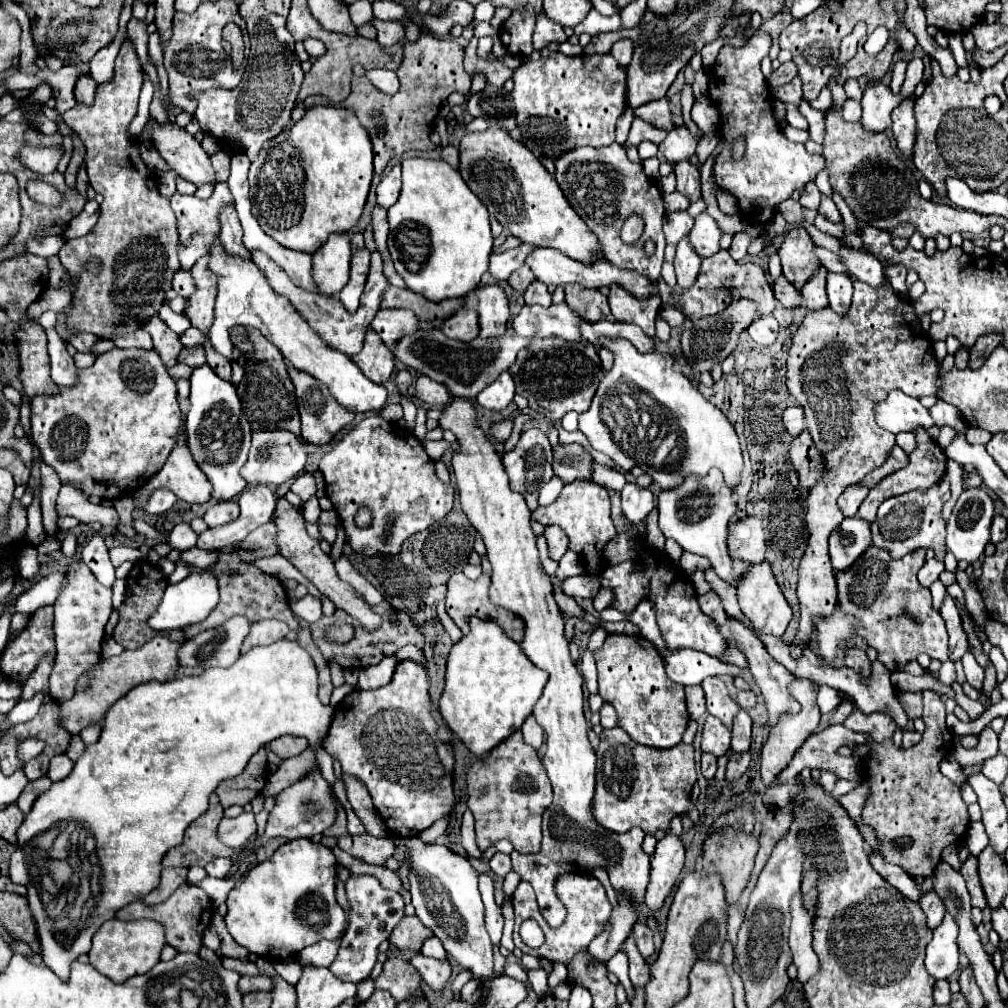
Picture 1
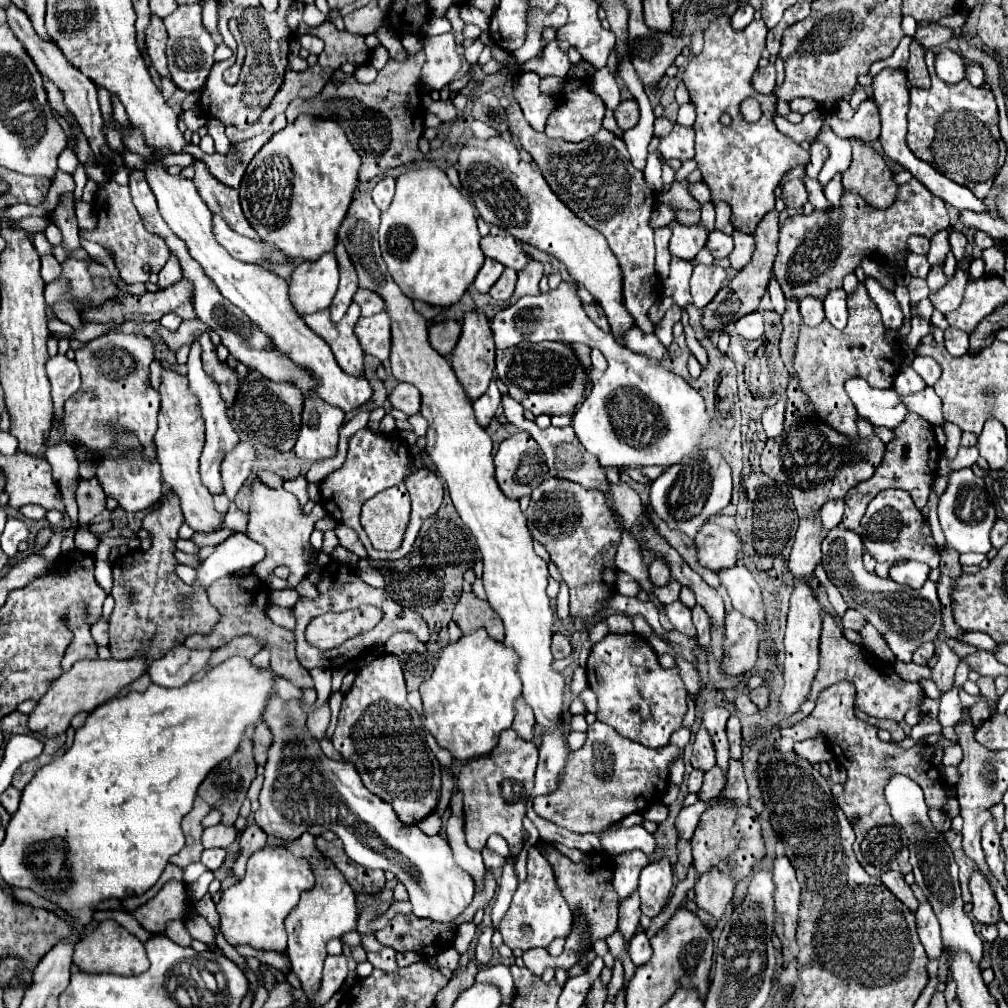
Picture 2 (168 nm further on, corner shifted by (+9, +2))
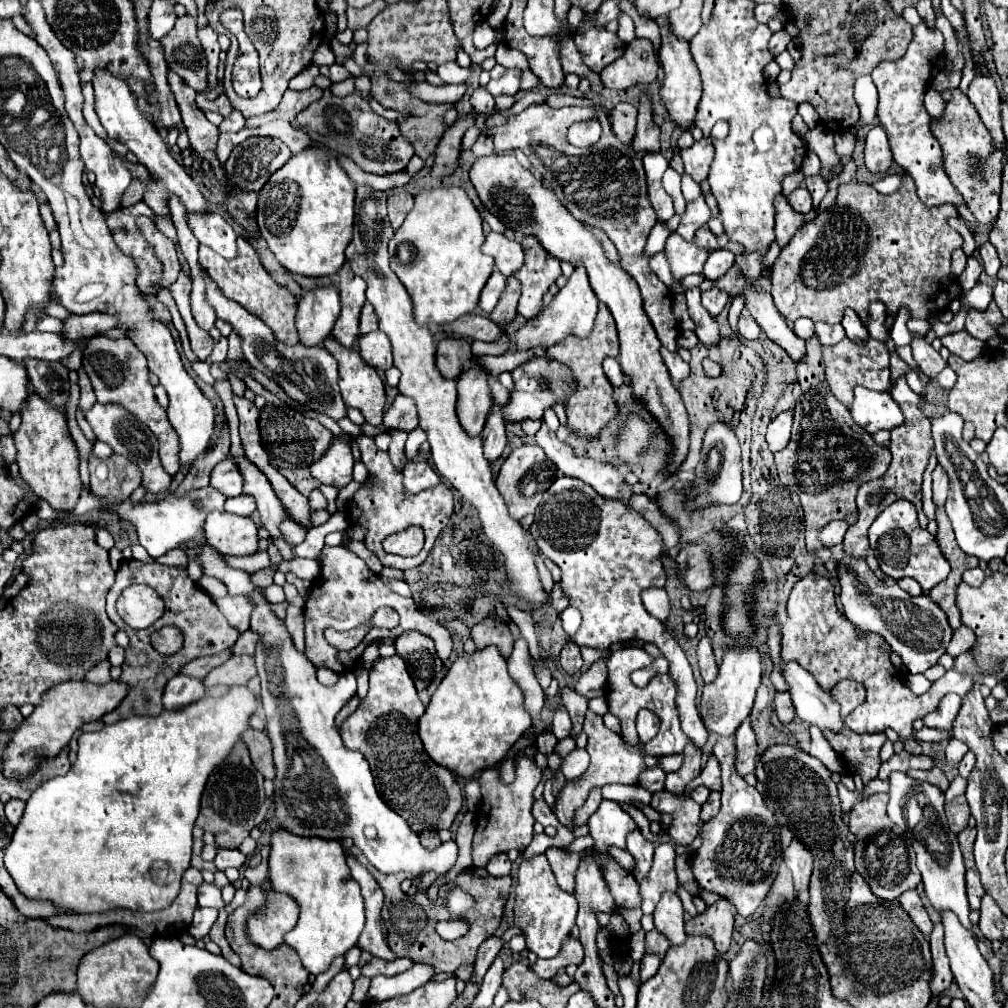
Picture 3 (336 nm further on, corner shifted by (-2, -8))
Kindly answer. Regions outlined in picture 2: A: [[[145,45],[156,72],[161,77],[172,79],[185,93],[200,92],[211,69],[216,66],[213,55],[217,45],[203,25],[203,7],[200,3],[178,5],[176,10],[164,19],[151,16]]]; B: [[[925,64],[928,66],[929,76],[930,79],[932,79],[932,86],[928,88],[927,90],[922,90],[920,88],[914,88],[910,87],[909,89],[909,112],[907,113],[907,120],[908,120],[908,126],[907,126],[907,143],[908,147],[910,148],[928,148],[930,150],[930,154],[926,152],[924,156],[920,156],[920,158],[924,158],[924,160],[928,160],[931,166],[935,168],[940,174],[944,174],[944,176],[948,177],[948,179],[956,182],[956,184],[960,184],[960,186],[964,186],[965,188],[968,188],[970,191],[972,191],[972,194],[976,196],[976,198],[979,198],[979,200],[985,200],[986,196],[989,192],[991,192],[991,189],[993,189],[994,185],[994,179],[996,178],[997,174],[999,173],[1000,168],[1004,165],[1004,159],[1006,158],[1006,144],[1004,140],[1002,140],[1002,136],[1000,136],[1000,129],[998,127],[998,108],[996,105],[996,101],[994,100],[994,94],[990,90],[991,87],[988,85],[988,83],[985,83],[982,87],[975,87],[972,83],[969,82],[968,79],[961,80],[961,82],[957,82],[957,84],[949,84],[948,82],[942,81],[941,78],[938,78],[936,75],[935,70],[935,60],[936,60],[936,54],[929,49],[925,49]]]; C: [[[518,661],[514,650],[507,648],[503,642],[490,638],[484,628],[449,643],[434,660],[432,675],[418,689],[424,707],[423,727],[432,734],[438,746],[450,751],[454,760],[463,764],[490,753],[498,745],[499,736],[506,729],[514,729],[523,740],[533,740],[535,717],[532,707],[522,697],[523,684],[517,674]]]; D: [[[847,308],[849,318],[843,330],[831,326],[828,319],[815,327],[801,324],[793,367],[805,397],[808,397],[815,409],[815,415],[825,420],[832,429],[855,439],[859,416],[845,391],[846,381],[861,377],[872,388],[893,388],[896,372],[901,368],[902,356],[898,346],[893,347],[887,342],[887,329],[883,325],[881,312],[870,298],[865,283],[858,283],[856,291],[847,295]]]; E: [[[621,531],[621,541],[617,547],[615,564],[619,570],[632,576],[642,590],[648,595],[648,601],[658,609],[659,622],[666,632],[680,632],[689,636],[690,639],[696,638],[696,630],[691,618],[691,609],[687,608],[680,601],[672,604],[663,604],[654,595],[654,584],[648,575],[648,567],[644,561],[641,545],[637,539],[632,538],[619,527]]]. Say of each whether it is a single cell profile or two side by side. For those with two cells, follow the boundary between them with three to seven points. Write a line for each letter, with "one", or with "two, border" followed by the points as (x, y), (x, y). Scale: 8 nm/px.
A: two, border (163, 19), (163, 26), (166, 30), (164, 53), (168, 74), (171, 78)
B: one
C: two, border (521, 696), (513, 703), (514, 717), (511, 728)
D: one
E: two, border (665, 606), (664, 614), (676, 631)

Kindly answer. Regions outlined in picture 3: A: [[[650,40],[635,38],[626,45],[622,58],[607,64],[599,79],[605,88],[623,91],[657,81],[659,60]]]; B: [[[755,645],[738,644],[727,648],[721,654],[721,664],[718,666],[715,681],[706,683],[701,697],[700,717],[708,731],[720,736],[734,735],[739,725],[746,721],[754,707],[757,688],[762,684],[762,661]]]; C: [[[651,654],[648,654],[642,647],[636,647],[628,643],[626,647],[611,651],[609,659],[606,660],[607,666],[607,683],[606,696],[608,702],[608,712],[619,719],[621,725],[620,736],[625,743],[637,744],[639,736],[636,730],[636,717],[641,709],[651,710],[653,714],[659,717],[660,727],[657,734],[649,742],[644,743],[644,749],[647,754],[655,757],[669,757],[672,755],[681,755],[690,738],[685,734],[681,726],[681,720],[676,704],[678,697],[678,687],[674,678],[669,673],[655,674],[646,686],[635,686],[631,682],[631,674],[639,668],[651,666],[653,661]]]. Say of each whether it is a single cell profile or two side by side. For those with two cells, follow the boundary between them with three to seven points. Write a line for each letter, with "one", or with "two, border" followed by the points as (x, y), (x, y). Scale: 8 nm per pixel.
A: one
B: one
C: one

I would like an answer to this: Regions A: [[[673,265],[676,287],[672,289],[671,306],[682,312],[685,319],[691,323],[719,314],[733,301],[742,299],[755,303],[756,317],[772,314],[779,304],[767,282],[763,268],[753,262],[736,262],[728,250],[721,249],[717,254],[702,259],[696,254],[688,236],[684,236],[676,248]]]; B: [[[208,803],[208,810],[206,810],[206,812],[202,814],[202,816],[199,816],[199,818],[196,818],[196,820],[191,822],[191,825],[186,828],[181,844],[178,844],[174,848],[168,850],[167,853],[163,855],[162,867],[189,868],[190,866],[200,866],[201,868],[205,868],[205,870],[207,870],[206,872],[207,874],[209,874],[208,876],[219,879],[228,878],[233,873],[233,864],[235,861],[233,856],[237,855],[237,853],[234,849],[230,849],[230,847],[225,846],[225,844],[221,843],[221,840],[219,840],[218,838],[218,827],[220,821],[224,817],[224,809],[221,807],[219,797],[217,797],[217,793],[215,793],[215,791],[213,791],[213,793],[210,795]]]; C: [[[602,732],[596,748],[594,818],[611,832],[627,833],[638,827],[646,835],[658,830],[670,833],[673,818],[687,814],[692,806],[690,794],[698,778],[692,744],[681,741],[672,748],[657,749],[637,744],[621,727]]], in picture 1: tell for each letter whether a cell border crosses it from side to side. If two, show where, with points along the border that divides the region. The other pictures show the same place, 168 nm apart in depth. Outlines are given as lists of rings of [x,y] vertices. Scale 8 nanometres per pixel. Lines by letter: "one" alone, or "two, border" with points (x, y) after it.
A: two, border (702, 259), (694, 281), (688, 287), (676, 287)
B: two, border (232, 858), (219, 856), (209, 861), (205, 867)
C: one

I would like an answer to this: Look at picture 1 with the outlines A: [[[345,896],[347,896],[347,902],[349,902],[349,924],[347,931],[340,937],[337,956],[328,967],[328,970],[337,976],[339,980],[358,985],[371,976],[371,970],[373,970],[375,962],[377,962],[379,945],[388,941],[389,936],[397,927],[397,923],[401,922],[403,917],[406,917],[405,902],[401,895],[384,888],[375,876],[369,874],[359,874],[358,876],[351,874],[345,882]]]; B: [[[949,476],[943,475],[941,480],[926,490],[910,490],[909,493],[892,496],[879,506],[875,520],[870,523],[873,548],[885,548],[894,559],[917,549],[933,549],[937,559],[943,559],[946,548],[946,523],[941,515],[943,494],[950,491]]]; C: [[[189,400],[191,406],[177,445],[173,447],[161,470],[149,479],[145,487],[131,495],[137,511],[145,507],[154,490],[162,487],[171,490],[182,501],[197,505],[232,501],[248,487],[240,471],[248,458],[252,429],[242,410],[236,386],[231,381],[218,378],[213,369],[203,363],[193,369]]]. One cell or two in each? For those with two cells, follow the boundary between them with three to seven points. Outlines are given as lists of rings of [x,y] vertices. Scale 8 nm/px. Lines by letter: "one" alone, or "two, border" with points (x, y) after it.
A: one
B: one
C: two, border (183, 428), (192, 459), (210, 484), (211, 501)

